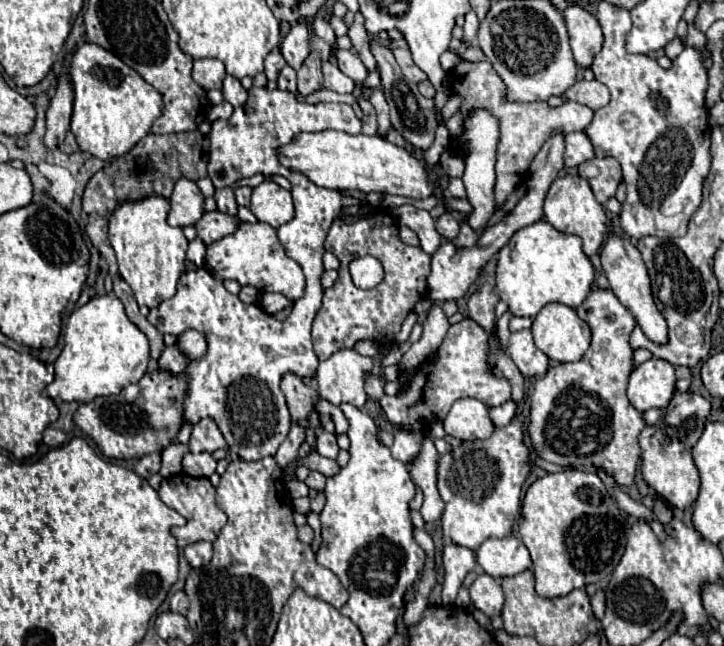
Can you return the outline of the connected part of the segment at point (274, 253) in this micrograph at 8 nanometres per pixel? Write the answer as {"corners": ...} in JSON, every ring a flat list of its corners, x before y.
{"corners":[[239,223,237,231,207,245,205,267,213,271,217,281,235,279,239,285,253,285,261,291,275,291,291,301,303,297,305,277,297,261,289,259,277,239,277,231,267,223]]}

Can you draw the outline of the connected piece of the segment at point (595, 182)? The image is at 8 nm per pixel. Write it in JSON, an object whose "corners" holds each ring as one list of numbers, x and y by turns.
{"corners":[[593,157,585,163,579,165,579,175,583,179,587,179,587,183,591,185,595,199,605,205,611,197,615,197,619,183,623,181,621,175,621,165,617,159,613,157]]}

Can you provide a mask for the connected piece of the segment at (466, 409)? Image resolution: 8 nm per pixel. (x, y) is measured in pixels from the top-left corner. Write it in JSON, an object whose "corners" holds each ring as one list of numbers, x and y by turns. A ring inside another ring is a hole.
{"corners":[[473,397,455,401,443,419,443,427,445,433,455,439,487,439,495,429,487,405]]}

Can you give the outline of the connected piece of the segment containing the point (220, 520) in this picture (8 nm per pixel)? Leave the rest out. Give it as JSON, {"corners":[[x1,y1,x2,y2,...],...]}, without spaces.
{"corners":[[177,473,177,475,165,477,161,481,161,487,159,487,157,493,167,507,175,509,177,513,181,513,187,519,187,523,183,527,171,529,171,533,177,539,181,539,183,543,195,543,195,541,201,541,201,539,215,541,221,527,227,523,227,515,215,505,215,487,205,477,191,477,191,475,185,475,185,473]]}

